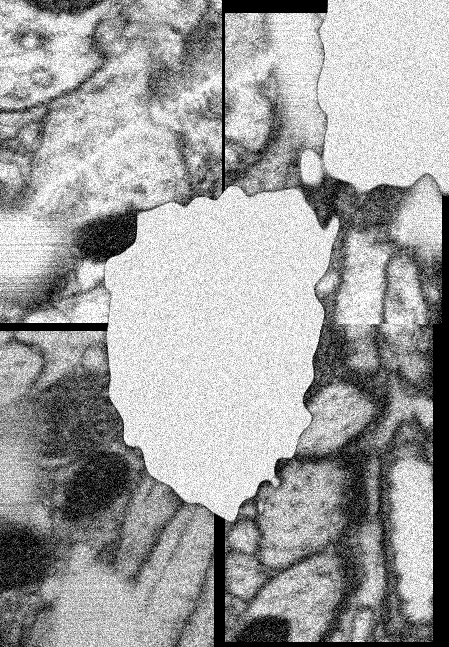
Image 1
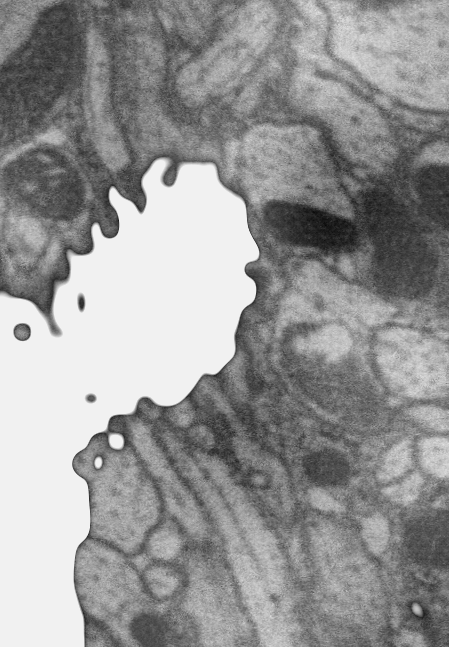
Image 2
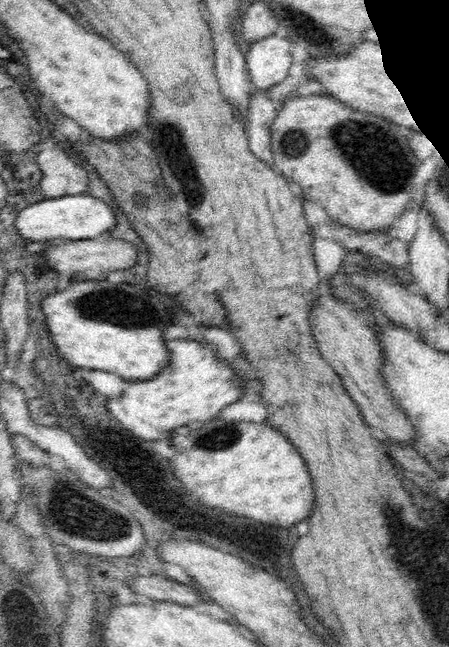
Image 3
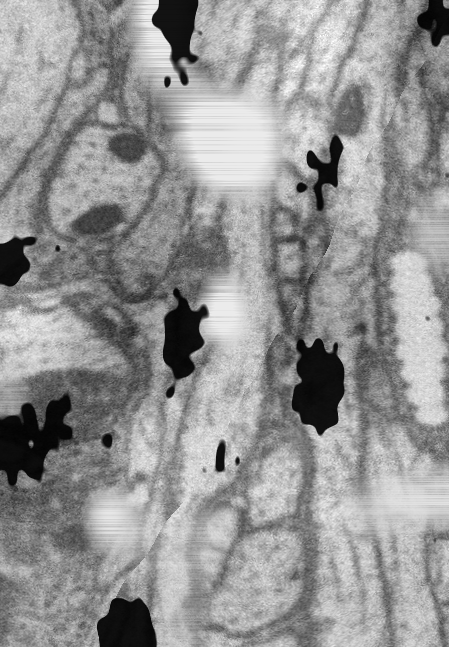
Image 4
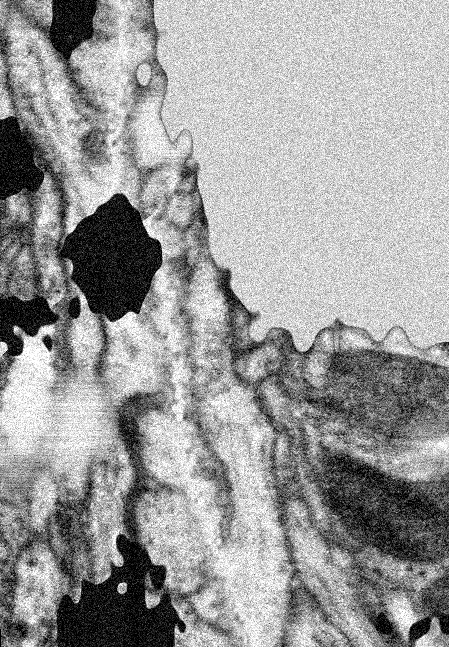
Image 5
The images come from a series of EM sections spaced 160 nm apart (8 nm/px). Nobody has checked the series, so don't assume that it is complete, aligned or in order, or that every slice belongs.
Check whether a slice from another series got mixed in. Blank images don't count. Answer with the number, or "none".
none

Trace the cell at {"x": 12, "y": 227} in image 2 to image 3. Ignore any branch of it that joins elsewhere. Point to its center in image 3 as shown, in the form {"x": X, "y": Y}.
{"x": 430, "y": 268}

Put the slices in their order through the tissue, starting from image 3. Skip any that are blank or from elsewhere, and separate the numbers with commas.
3, 2, 1, 5, 4

